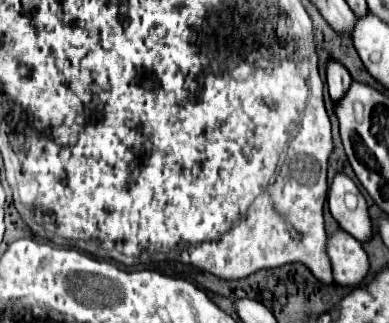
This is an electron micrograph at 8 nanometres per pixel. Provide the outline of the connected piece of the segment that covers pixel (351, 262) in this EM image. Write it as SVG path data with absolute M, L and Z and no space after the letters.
M338 229L326 241L326 255L338 285L360 285L368 273L368 257L350 233Z

